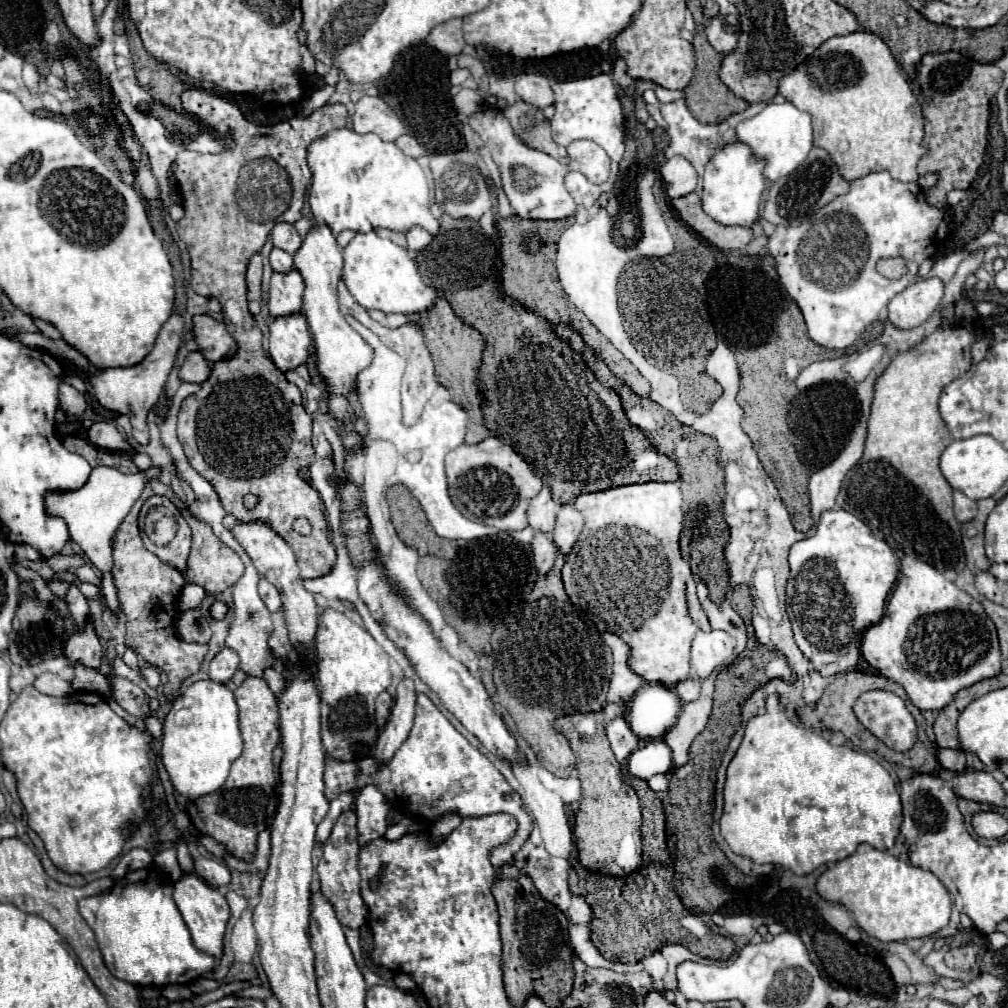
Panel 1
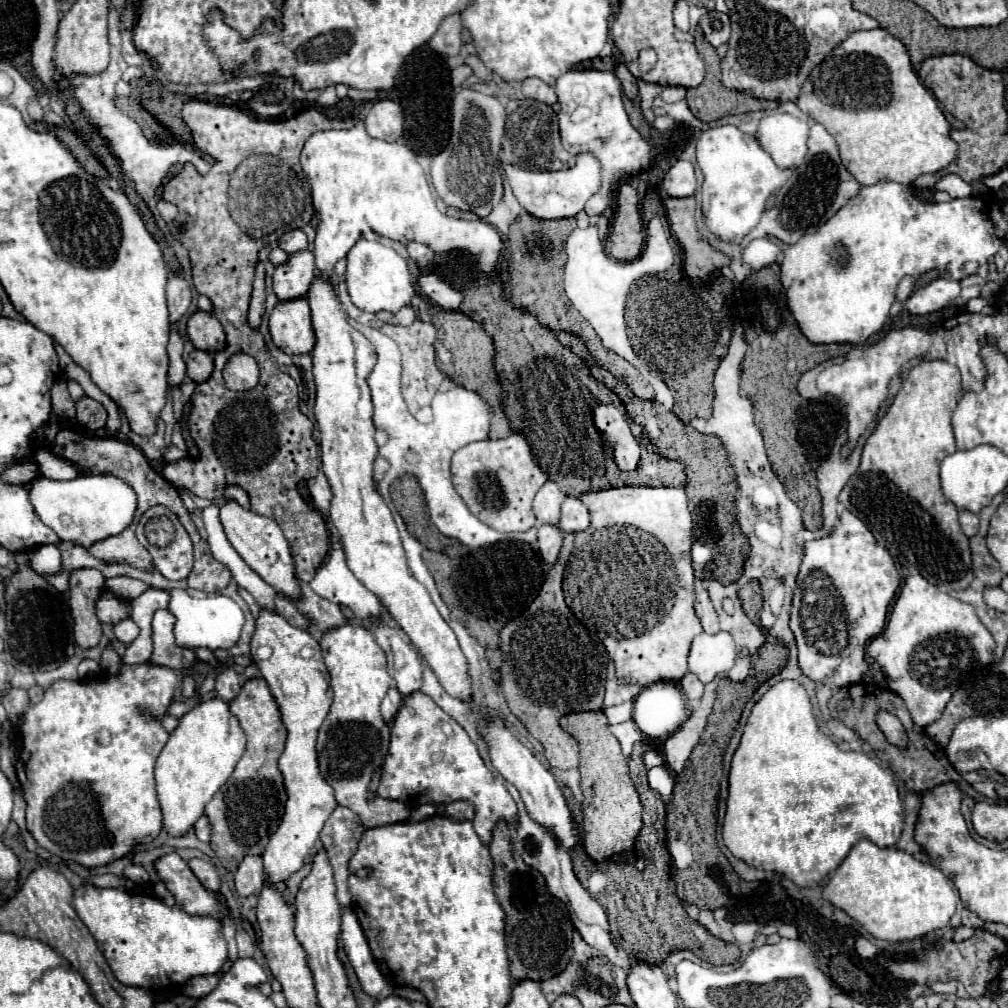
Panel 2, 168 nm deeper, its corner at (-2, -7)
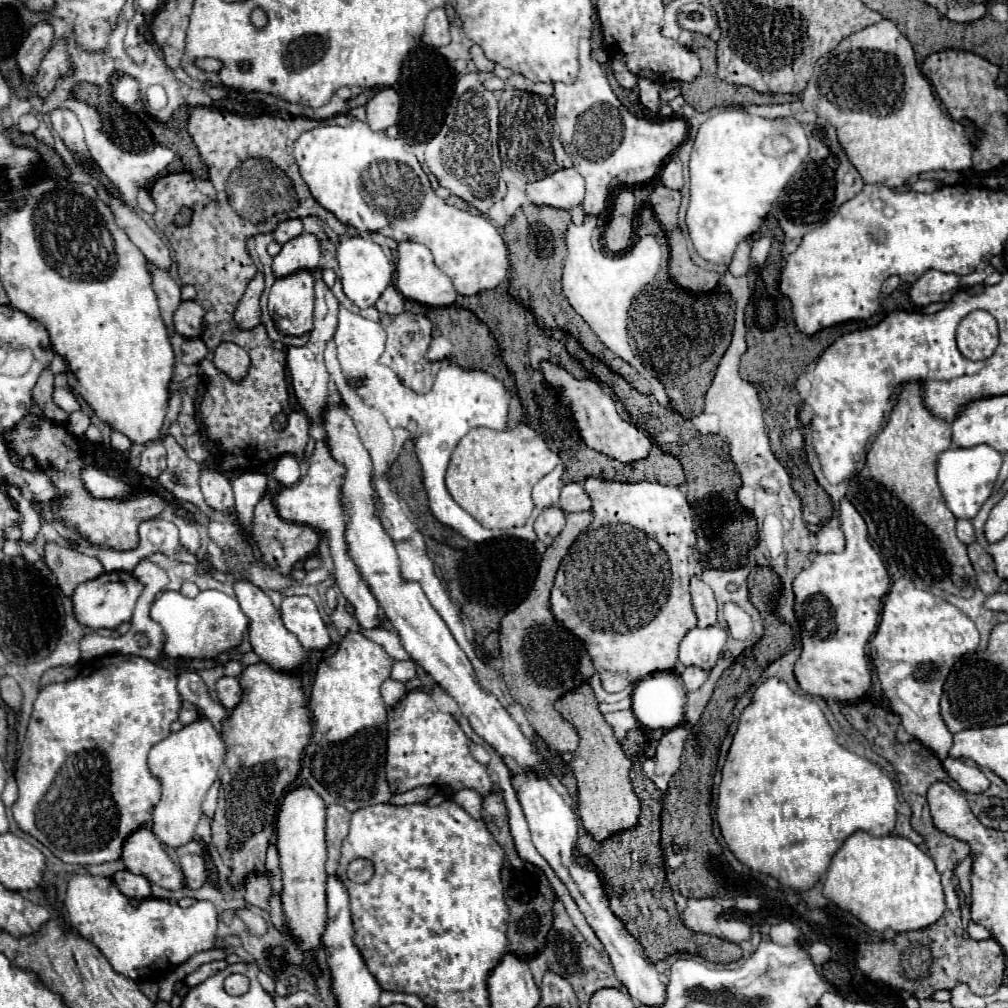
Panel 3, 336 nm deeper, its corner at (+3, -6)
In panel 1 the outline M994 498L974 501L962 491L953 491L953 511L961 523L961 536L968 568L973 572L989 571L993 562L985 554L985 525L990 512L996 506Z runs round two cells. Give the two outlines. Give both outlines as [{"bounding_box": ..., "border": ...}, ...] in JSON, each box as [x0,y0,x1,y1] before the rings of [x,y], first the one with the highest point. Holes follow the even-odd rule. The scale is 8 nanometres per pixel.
[{"bounding_box":[953,490,979,523],"border":[[[955,490],[953,491],[953,511],[957,522],[968,523],[979,513],[978,502],[966,497],[962,491]]]},{"bounding_box":[961,498,996,572],"border":[[[994,498],[978,501],[979,513],[968,523],[961,523],[961,536],[968,568],[973,572],[989,571],[993,562],[985,554],[985,525],[990,512],[996,506]]]}]

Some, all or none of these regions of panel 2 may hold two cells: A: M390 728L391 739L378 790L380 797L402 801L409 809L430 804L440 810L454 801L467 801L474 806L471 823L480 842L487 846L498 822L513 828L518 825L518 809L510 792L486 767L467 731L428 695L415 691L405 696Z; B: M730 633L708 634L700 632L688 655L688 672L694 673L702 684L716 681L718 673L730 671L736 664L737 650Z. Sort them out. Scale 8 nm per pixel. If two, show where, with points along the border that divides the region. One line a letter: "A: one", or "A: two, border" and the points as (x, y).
A: one
B: one

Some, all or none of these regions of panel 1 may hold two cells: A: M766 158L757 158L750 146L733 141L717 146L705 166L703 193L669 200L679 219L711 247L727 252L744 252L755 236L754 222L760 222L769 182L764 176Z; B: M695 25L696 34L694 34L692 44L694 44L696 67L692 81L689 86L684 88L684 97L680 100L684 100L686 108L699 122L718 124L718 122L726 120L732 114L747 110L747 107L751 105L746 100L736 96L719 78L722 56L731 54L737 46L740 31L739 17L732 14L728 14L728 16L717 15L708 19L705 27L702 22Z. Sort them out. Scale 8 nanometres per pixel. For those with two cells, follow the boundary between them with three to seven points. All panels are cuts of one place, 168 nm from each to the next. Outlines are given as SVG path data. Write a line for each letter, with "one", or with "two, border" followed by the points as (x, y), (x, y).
A: two, border (701, 197), (700, 205), (703, 211), (716, 221), (724, 225), (741, 225), (753, 228)
B: two, border (705, 27), (704, 32), (707, 41), (722, 55)

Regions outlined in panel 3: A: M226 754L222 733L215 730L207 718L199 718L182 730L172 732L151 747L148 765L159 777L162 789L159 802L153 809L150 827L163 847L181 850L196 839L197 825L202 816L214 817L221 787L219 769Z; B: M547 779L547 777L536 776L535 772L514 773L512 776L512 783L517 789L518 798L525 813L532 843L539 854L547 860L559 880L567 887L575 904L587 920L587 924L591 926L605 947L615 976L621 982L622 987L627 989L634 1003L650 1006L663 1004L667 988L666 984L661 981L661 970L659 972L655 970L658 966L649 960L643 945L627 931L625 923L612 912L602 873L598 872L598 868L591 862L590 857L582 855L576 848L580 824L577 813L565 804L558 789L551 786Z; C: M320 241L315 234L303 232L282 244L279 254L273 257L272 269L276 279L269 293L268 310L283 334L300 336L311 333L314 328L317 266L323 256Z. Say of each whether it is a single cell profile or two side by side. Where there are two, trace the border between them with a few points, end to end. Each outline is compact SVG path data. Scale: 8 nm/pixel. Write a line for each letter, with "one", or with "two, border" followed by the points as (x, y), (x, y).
A: two, border (217, 779), (208, 788), (201, 803), (203, 815)
B: one
C: two, border (316, 269), (297, 268), (285, 275), (276, 277)

